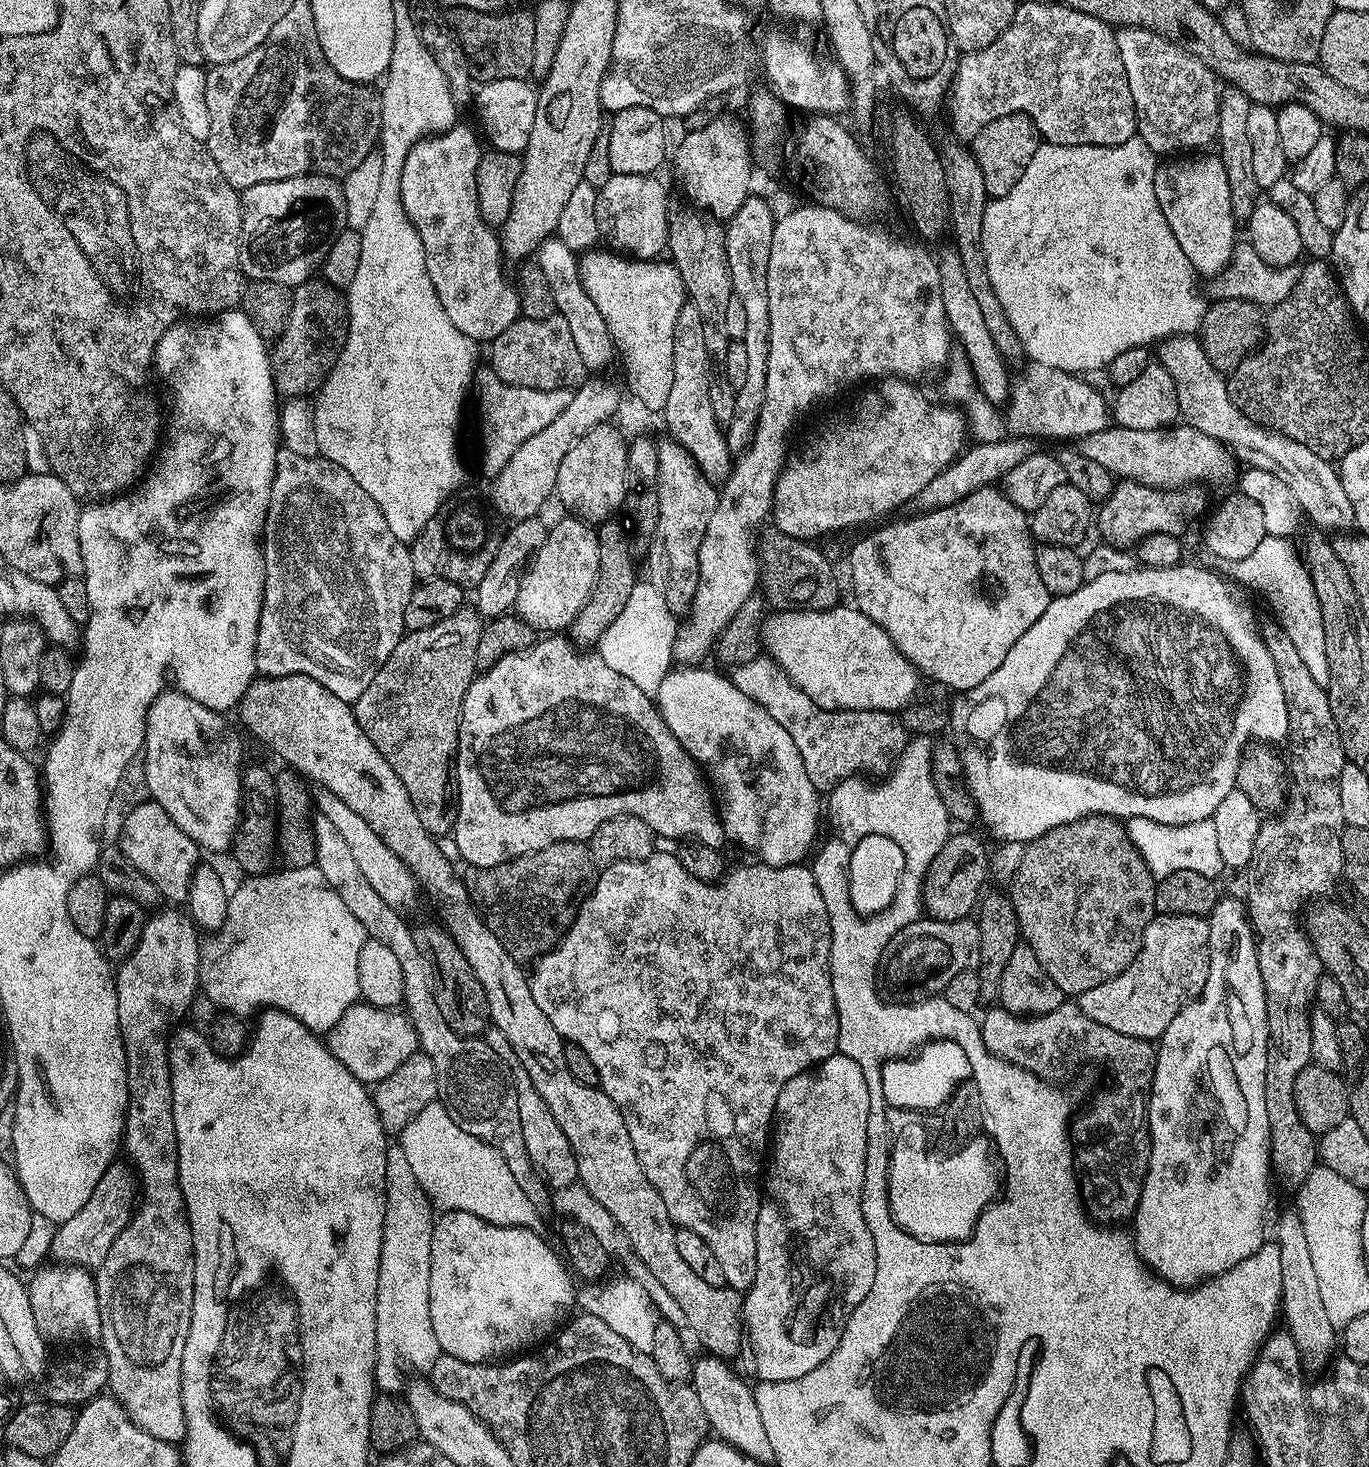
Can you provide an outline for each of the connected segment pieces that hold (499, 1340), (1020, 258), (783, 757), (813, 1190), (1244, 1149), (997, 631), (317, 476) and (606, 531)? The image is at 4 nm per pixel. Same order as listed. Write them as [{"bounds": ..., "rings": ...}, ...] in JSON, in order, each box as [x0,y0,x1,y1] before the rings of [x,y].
[{"bounds":[430,1212,574,1364],"rings":[[[440,1212],[435,1217],[433,1241],[430,1242],[430,1322],[434,1322],[434,1334],[438,1337],[438,1346],[443,1355],[462,1358],[462,1362],[476,1364],[500,1362],[505,1358],[515,1357],[521,1350],[531,1349],[528,1348],[531,1344],[539,1345],[541,1342],[547,1341],[569,1319],[568,1311],[571,1310],[572,1304],[574,1308],[573,1277],[570,1275],[565,1261],[558,1254],[556,1257],[551,1246],[538,1233],[539,1231],[531,1228],[494,1226],[469,1212]]]},{"bounds":[980,138,1206,374],"rings":[[[1139,138],[1127,140],[1118,146],[1062,146],[1040,142],[1034,150],[1034,158],[1030,158],[1016,185],[1006,195],[989,199],[984,207],[980,243],[984,251],[984,269],[990,278],[990,286],[994,286],[994,294],[998,294],[998,302],[1002,302],[1002,310],[1006,310],[1006,318],[1010,318],[1010,326],[1014,326],[1018,334],[1019,347],[1022,352],[1024,348],[1029,361],[1054,366],[1067,372],[1089,374],[1088,372],[1096,372],[1099,368],[1100,371],[1107,369],[1116,355],[1125,350],[1152,346],[1165,340],[1167,336],[1199,333],[1206,300],[1203,295],[1200,297],[1196,293],[1197,273],[1192,271],[1182,246],[1178,246],[1178,238],[1174,238],[1170,226],[1166,226],[1166,218],[1162,218],[1158,198],[1154,198],[1157,163],[1157,153],[1152,152],[1150,146],[1146,146],[1146,142]]]},{"bounds":[654,666,822,868],"rings":[[[676,666],[665,674],[654,693],[654,703],[659,709],[660,716],[664,719],[670,734],[674,734],[674,738],[678,738],[678,742],[691,754],[693,761],[699,767],[700,764],[704,767],[704,772],[708,775],[707,783],[714,793],[714,803],[718,809],[720,824],[724,827],[725,837],[729,841],[733,840],[734,843],[741,844],[746,851],[753,852],[756,855],[753,857],[761,864],[768,864],[772,868],[785,868],[791,864],[799,864],[805,859],[803,856],[808,851],[810,851],[809,853],[813,851],[812,839],[816,836],[816,815],[819,812],[821,815],[822,804],[821,801],[820,804],[816,801],[818,790],[813,787],[806,774],[806,768],[798,754],[798,746],[794,746],[790,734],[786,734],[786,730],[782,730],[782,726],[778,726],[778,722],[774,722],[774,718],[770,718],[770,714],[766,714],[766,710],[762,710],[754,701],[746,698],[740,690],[732,685],[729,679],[724,677],[723,680],[718,673],[702,667],[704,666]]]},{"bounds":[742,1055,876,1382],"rings":[[[835,1055],[826,1058],[815,1068],[798,1074],[782,1086],[776,1099],[776,1114],[770,1129],[770,1160],[772,1165],[767,1165],[766,1179],[762,1184],[763,1199],[758,1210],[756,1223],[756,1245],[758,1246],[758,1266],[754,1274],[754,1282],[742,1296],[742,1323],[746,1331],[746,1356],[748,1364],[756,1375],[757,1381],[769,1380],[770,1382],[786,1382],[794,1378],[802,1378],[802,1374],[810,1374],[814,1366],[822,1366],[830,1354],[838,1346],[844,1333],[846,1322],[850,1314],[870,1294],[870,1286],[874,1286],[876,1273],[876,1251],[874,1238],[866,1226],[866,1218],[862,1210],[864,1197],[864,1179],[866,1178],[866,1158],[870,1147],[870,1133],[868,1130],[868,1115],[870,1114],[870,1090],[866,1086],[866,1074],[862,1074],[862,1066],[854,1062],[849,1056]]]},{"bounds":[1134,899,1270,1290],"rings":[[[1217,899],[1212,907],[1208,922],[1208,972],[1204,983],[1198,989],[1198,995],[1184,1005],[1174,1022],[1166,1026],[1163,1036],[1159,1037],[1156,1049],[1156,1069],[1152,1086],[1148,1094],[1148,1139],[1152,1142],[1148,1173],[1144,1175],[1144,1185],[1140,1201],[1136,1207],[1134,1225],[1134,1243],[1136,1255],[1145,1268],[1151,1270],[1165,1284],[1181,1290],[1191,1290],[1203,1282],[1222,1275],[1223,1272],[1237,1266],[1244,1258],[1254,1254],[1265,1239],[1268,1192],[1268,1172],[1270,1174],[1270,1126],[1266,1118],[1266,1062],[1268,1061],[1268,1015],[1262,976],[1258,970],[1256,937],[1252,935],[1252,926],[1248,922],[1246,908],[1236,900]]]},{"bounds":[848,486,1048,693],"rings":[[[993,486],[974,490],[957,504],[907,518],[862,537],[853,546],[848,564],[852,567],[855,607],[890,636],[917,672],[957,688],[957,693],[969,692],[1002,666],[1014,642],[1042,618],[1048,605],[1048,591],[1038,578],[1029,517]]]},{"bounds":[256,447,418,702],"rings":[[[281,447],[276,453],[276,473],[270,494],[270,506],[264,519],[264,597],[258,618],[258,638],[256,639],[256,670],[261,677],[269,676],[309,676],[316,680],[330,694],[338,698],[354,702],[370,686],[370,678],[390,658],[394,646],[398,646],[400,637],[405,635],[404,611],[412,589],[418,583],[412,565],[412,550],[405,541],[394,538],[390,534],[390,526],[386,526],[386,518],[382,518],[382,510],[378,510],[378,502],[362,490],[362,486],[342,466],[315,456],[294,454],[290,449]]]},{"bounds":[570,520,638,650],"rings":[[[618,520],[605,521],[597,527],[599,538],[598,578],[590,598],[582,606],[582,610],[574,618],[570,626],[570,639],[577,648],[588,650],[599,641],[601,634],[622,614],[622,606],[626,606],[630,590],[638,583],[636,566],[632,562],[630,544],[623,526]]]}]

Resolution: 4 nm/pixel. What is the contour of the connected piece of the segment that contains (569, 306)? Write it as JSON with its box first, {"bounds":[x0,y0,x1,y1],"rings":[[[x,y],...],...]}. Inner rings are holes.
{"bounds":[534,234,614,374],"rings":[[[556,234],[543,240],[534,253],[534,263],[540,267],[550,291],[554,293],[556,315],[566,318],[566,326],[570,326],[570,334],[574,338],[574,347],[582,358],[585,369],[596,374],[599,368],[608,364],[608,359],[614,356],[614,345],[606,330],[606,322],[602,322],[602,314],[598,314],[598,306],[590,302],[580,278],[580,263],[577,253],[572,252]]]}

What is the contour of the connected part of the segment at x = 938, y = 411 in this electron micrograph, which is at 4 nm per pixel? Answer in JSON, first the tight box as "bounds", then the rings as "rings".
{"bounds":[774,378,970,542],"rings":[[[884,378],[869,388],[872,389],[845,416],[838,417],[797,460],[792,458],[785,463],[774,501],[774,528],[782,534],[816,542],[827,532],[844,532],[847,528],[872,524],[890,515],[895,508],[903,509],[922,486],[929,485],[932,478],[942,474],[964,451],[964,435],[967,437],[970,429],[959,407],[944,402],[931,404],[915,383],[903,378]]]}

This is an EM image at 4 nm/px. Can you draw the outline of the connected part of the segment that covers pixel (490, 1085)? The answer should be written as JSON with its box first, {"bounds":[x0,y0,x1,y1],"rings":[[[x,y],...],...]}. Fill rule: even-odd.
{"bounds":[311,815,550,1210],"rings":[[[317,815],[311,821],[312,840],[316,844],[315,867],[326,878],[326,882],[346,902],[346,910],[362,922],[365,933],[378,942],[386,942],[394,954],[398,954],[398,963],[402,968],[404,983],[403,1011],[412,1021],[416,1031],[416,1043],[419,1051],[425,1052],[434,1062],[436,1075],[436,1091],[439,1103],[450,1114],[450,1118],[466,1134],[474,1134],[482,1142],[494,1146],[502,1158],[506,1158],[506,1166],[510,1166],[510,1174],[514,1174],[514,1182],[530,1198],[530,1202],[538,1210],[550,1200],[550,1189],[543,1178],[530,1166],[530,1154],[526,1154],[526,1141],[522,1139],[522,1121],[518,1118],[518,1094],[512,1085],[512,1078],[503,1062],[490,1050],[483,1039],[471,1036],[459,1036],[450,1030],[450,1026],[442,1018],[442,1010],[438,1010],[436,990],[432,967],[427,958],[418,950],[412,937],[413,929],[403,915],[395,912],[366,882],[362,870],[358,870],[354,857],[350,855],[350,846],[346,846],[342,834],[334,830],[334,826],[326,817]]]}

